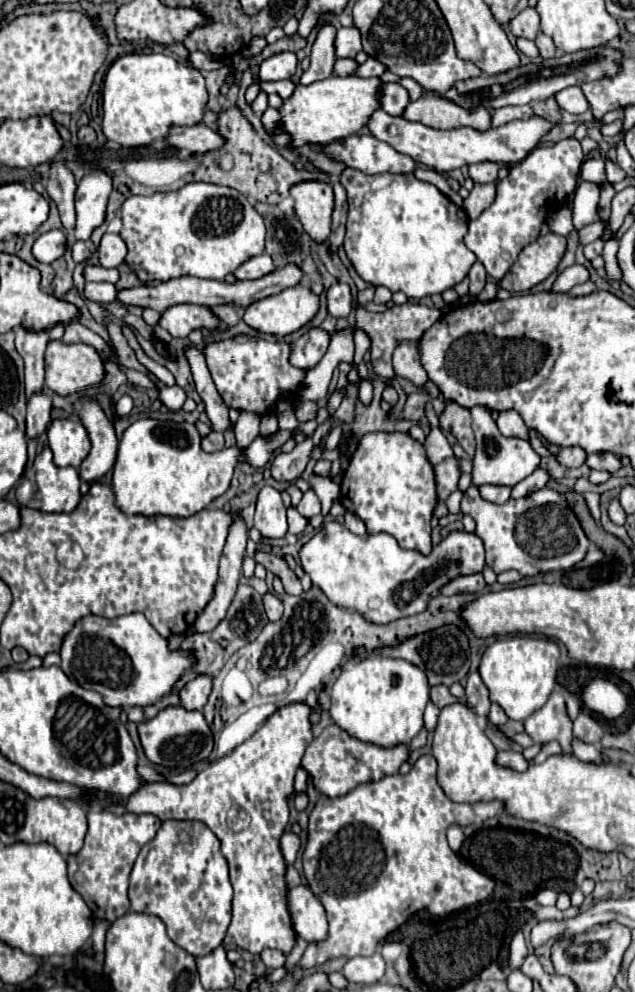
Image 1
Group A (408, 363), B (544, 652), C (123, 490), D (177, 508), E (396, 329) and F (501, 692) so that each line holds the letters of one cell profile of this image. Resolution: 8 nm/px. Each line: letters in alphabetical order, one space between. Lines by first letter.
A
B F
C D
E

